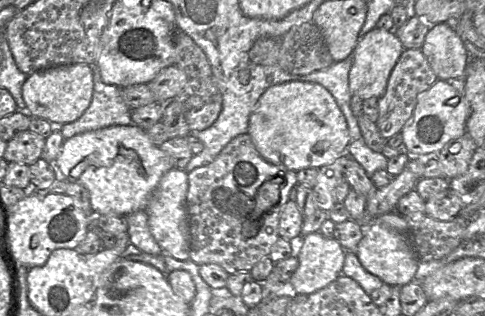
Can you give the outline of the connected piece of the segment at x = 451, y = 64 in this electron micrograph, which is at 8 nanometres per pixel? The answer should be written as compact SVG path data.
M449 24L431 25L421 51L438 79L464 77L469 54L463 40Z

